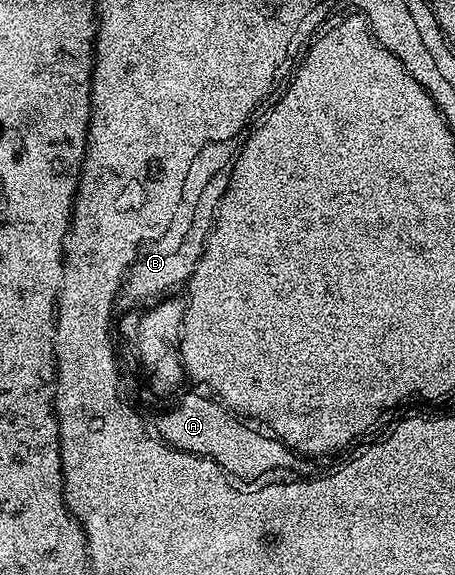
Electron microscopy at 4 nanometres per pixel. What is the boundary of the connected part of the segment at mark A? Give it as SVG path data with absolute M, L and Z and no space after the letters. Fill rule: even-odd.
M198 393L182 395L178 402L166 410L165 416L157 419L154 426L157 436L167 440L172 439L174 443L194 451L212 453L228 469L232 469L236 475L242 475L242 477L254 477L266 471L268 467L282 465L282 443L277 437L267 435L255 428L253 424L239 419L213 396Z

